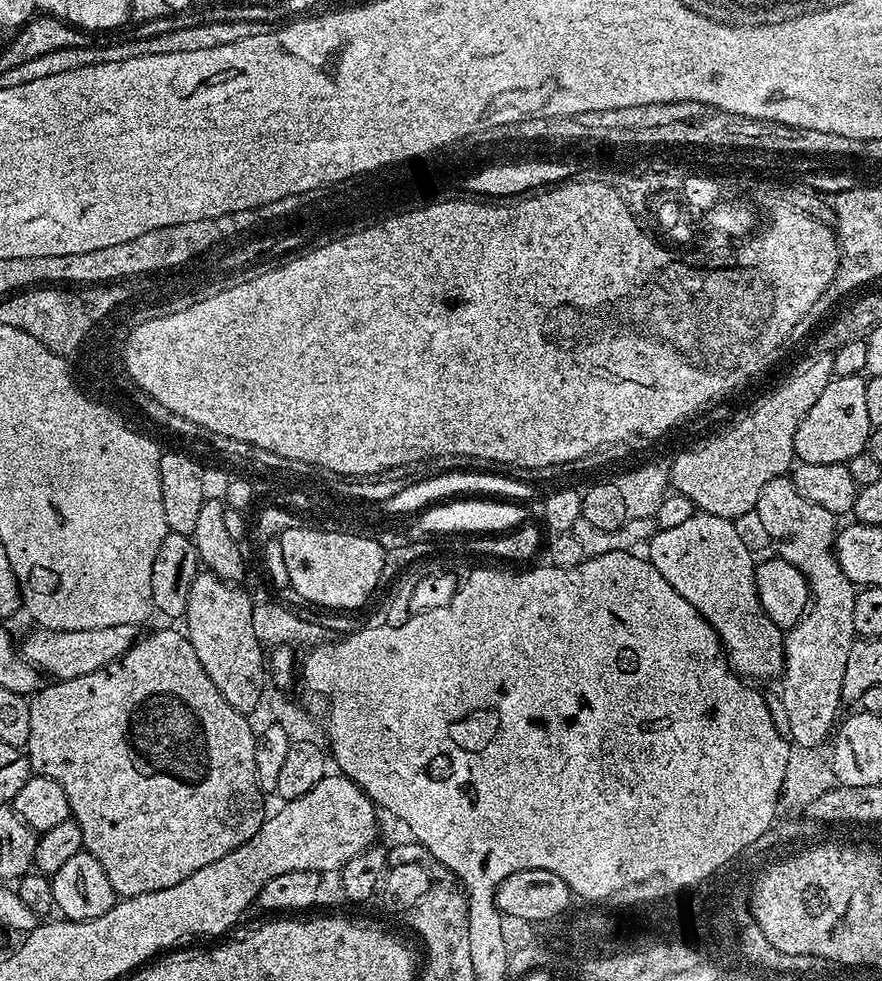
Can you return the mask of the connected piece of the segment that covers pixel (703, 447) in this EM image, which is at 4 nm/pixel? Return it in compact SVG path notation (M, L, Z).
M808 364L808 372L800 372L800 380L786 380L777 388L764 392L748 408L745 416L733 422L732 428L680 452L670 463L670 484L675 491L690 498L693 509L709 512L718 518L734 521L740 515L753 511L758 502L758 494L762 494L762 486L774 478L785 475L793 467L796 451L794 450L794 430L798 430L798 422L806 418L806 410L818 402L822 390L828 383L824 381L824 364Z

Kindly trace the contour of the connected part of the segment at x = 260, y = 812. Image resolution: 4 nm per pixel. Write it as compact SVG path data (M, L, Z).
M160 628L157 632L150 633L145 640L144 637L137 639L132 648L126 650L126 654L122 654L114 662L110 662L98 670L93 670L91 674L82 674L82 678L45 683L29 699L28 705L30 706L30 738L26 749L28 767L35 775L54 778L54 782L58 782L62 786L62 790L66 790L66 798L70 802L70 810L72 811L71 819L76 820L82 830L83 851L89 852L94 858L98 858L102 870L106 870L106 878L110 878L110 886L114 886L117 897L150 894L154 890L166 890L166 886L178 886L178 882L182 882L182 878L194 874L194 870L202 870L202 866L210 866L210 862L218 862L218 858L230 854L238 846L242 846L250 838L254 838L254 834L258 834L258 830L265 822L266 811L264 812L264 804L260 801L262 793L256 781L256 771L254 770L254 746L256 745L257 733L254 728L252 732L252 724L248 721L251 719L245 713L234 710L234 706L230 706L230 702L226 702L226 698L222 698L218 686L214 686L214 682L210 682L210 674L206 674L206 670L202 670L202 662L198 662L198 654L194 654L194 646L188 641L187 635L183 631L175 632L172 628Z

